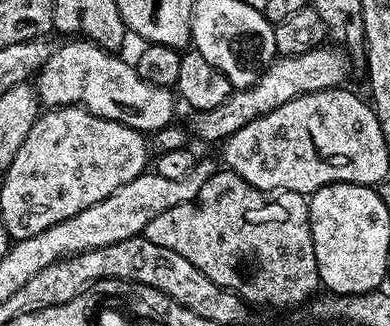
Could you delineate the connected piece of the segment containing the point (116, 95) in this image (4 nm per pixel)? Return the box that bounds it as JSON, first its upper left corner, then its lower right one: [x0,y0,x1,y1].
[37,38,177,134]

